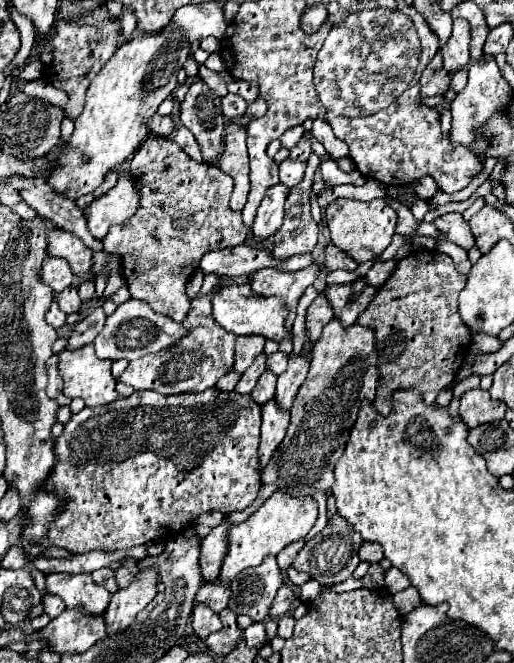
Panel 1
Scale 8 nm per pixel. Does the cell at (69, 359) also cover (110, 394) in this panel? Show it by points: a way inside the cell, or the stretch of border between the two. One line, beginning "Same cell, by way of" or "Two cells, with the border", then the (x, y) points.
Same cell, by way of (106, 394)

